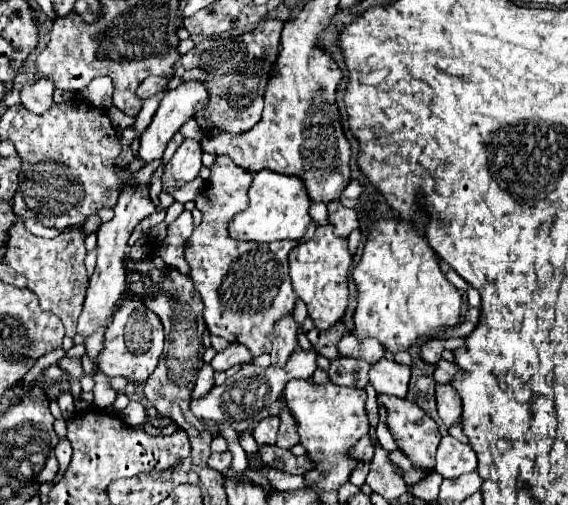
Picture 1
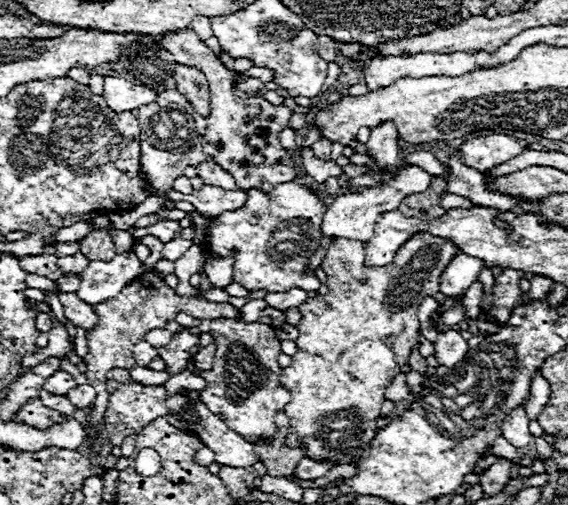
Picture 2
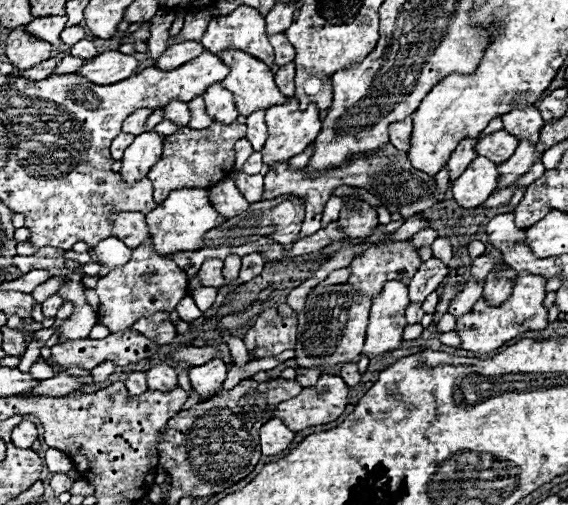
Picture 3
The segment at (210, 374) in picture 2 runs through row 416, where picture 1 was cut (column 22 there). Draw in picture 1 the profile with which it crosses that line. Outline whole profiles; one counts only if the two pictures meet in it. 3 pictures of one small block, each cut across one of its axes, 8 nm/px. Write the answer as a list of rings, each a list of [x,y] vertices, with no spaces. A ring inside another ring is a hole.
[[[18,220],[10,228],[10,240],[6,246],[4,262],[12,266],[18,274],[28,278],[28,288],[38,296],[42,310],[56,314],[66,328],[66,336],[70,338],[74,338],[76,334],[76,322],[82,312],[84,294],[86,294],[88,276],[84,268],[84,256],[86,256],[84,232],[80,228],[62,232],[54,240],[44,240],[44,238],[30,234],[24,228],[22,220]]]

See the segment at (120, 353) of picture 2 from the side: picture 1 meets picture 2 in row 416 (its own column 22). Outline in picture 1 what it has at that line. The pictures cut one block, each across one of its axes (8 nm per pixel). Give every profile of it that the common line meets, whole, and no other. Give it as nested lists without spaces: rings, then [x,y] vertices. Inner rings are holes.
[[[48,78],[28,82],[20,90],[20,98],[22,98],[24,108],[34,114],[44,114],[54,104],[52,94],[54,94],[54,82],[50,82]]]

